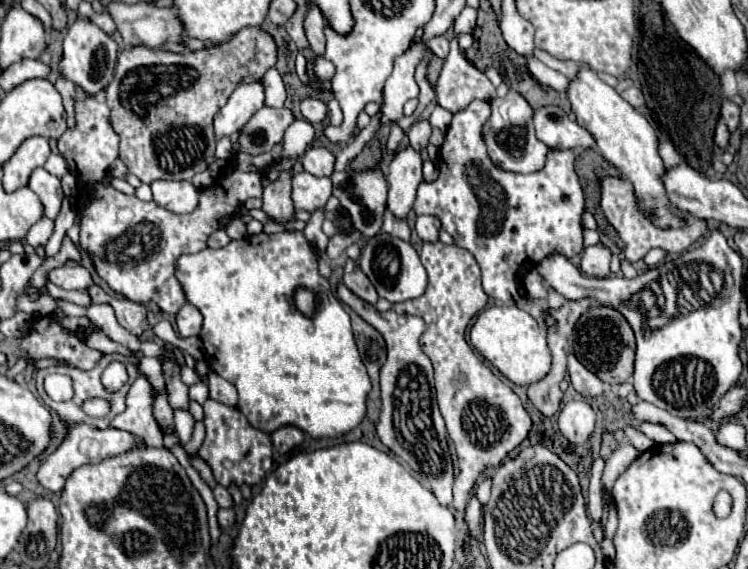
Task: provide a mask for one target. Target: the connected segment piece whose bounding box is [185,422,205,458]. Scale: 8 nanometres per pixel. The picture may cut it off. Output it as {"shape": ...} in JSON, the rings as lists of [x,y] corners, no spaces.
{"shape":[[[201,422],[195,424],[195,432],[193,432],[193,438],[185,444],[185,452],[189,458],[195,458],[199,454],[199,448],[203,444],[203,438],[205,438],[205,426]]]}

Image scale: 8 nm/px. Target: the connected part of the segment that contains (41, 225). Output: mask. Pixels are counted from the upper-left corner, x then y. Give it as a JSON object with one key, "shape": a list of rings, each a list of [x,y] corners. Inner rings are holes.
{"shape":[[[41,218],[35,226],[31,226],[25,242],[31,244],[33,248],[45,246],[54,232],[54,227],[54,222],[51,222],[49,218]]]}

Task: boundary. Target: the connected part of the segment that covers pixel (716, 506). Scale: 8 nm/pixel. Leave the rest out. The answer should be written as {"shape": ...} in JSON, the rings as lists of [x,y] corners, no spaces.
{"shape":[[[718,493],[713,504],[714,514],[718,518],[727,517],[732,508],[732,498],[728,493]]]}

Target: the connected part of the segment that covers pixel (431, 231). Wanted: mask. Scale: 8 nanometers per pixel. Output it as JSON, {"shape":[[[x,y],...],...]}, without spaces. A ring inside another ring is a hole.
{"shape":[[[417,216],[417,224],[415,224],[415,230],[419,234],[421,240],[425,242],[437,242],[437,236],[439,236],[439,218],[435,216]]]}

